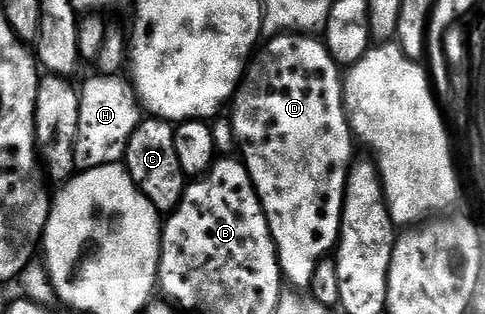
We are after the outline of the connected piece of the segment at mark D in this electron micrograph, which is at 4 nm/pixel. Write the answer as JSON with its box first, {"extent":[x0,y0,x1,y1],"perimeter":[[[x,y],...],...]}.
{"extent":[230,34,357,290],"perimeter":[[[280,34],[266,43],[254,53],[230,101],[231,132],[239,143],[238,155],[267,215],[284,281],[295,287],[292,289],[307,290],[317,264],[330,257],[339,243],[347,176],[351,173],[351,155],[357,144],[343,105],[341,68],[330,56],[324,41],[311,34]]]}

